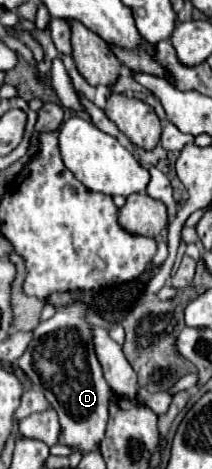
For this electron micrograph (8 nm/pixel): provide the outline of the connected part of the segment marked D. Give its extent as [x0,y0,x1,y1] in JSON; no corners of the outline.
[19,301,113,453]

